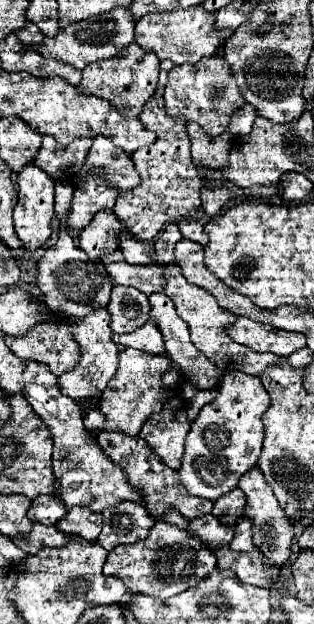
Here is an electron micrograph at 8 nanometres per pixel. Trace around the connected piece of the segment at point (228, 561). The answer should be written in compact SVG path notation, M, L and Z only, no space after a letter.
M240 518L232 528L234 528L232 544L214 550L218 570L230 568L246 584L278 590L280 570L276 566L264 564L264 556L252 542L252 522L248 518Z

